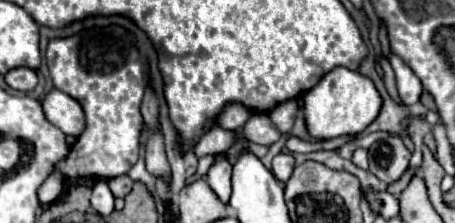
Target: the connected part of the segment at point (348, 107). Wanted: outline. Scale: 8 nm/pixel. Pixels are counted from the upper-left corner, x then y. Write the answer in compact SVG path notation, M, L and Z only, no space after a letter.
M334 68L312 90L304 94L304 120L312 138L336 138L356 136L372 124L382 108L382 98L374 88L374 82L360 72L348 68Z

